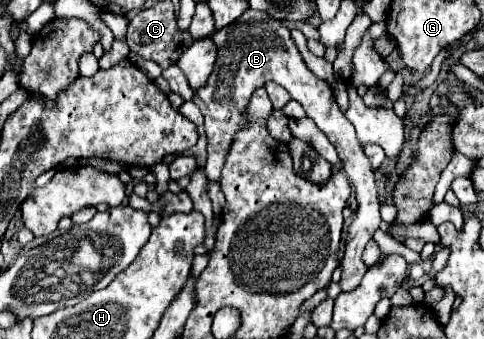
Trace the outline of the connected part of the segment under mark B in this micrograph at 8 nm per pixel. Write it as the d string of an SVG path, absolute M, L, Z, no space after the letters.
M263 19L261 21L235 21L219 31L215 31L215 35L211 35L211 39L217 45L215 69L213 69L207 85L201 87L201 91L197 91L193 97L193 103L199 107L199 111L205 117L205 133L209 139L209 143L207 143L209 155L207 155L207 163L203 167L207 177L211 181L219 181L221 167L223 167L225 155L229 151L229 143L233 141L233 133L237 129L241 129L241 125L245 123L241 113L245 111L245 105L249 103L251 93L257 87L265 85L267 81L275 81L275 83L283 85L287 89L287 93L291 95L291 99L295 99L303 105L307 117L313 119L317 123L317 127L327 135L327 139L335 145L335 149L341 157L341 163L343 163L343 171L355 189L359 207L355 211L355 217L353 217L347 237L345 237L345 253L341 259L343 275L339 281L339 287L343 291L353 291L361 283L361 279L367 271L367 265L361 261L361 253L381 223L375 175L373 175L369 159L363 153L363 147L359 145L359 141L355 137L353 125L339 111L339 107L333 99L331 87L325 81L317 79L307 69L295 41L289 35L289 29L283 27L279 21L263 21Z

